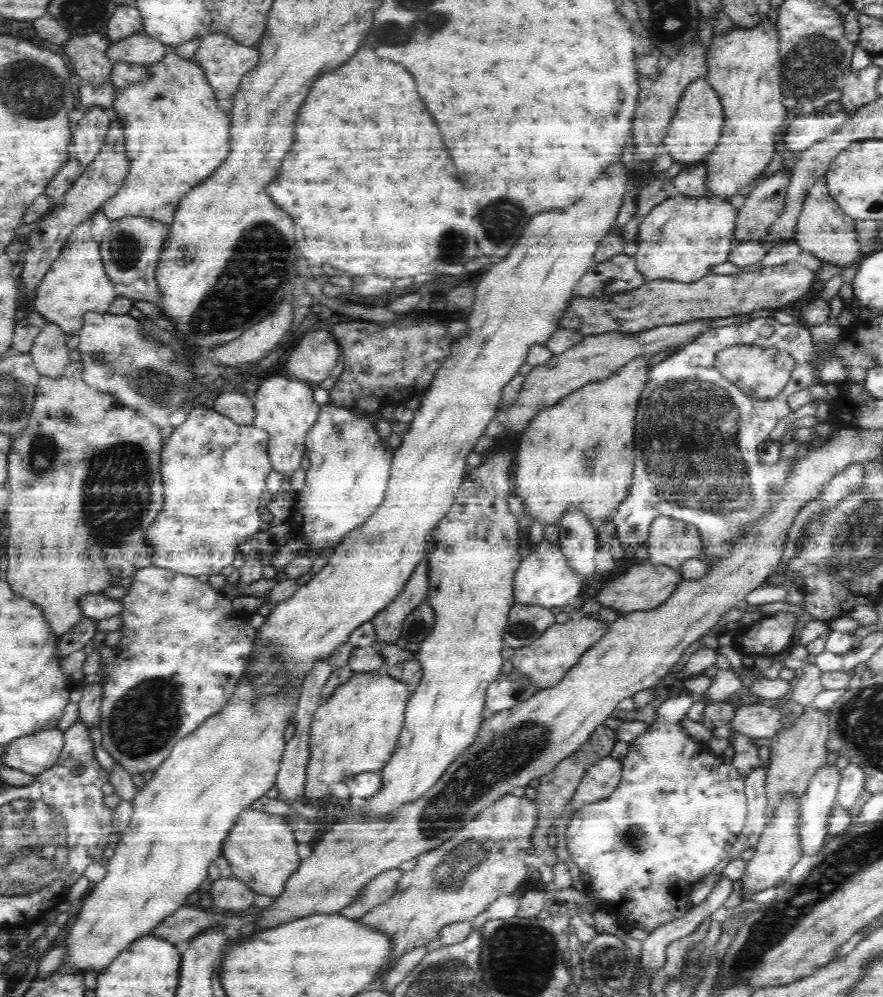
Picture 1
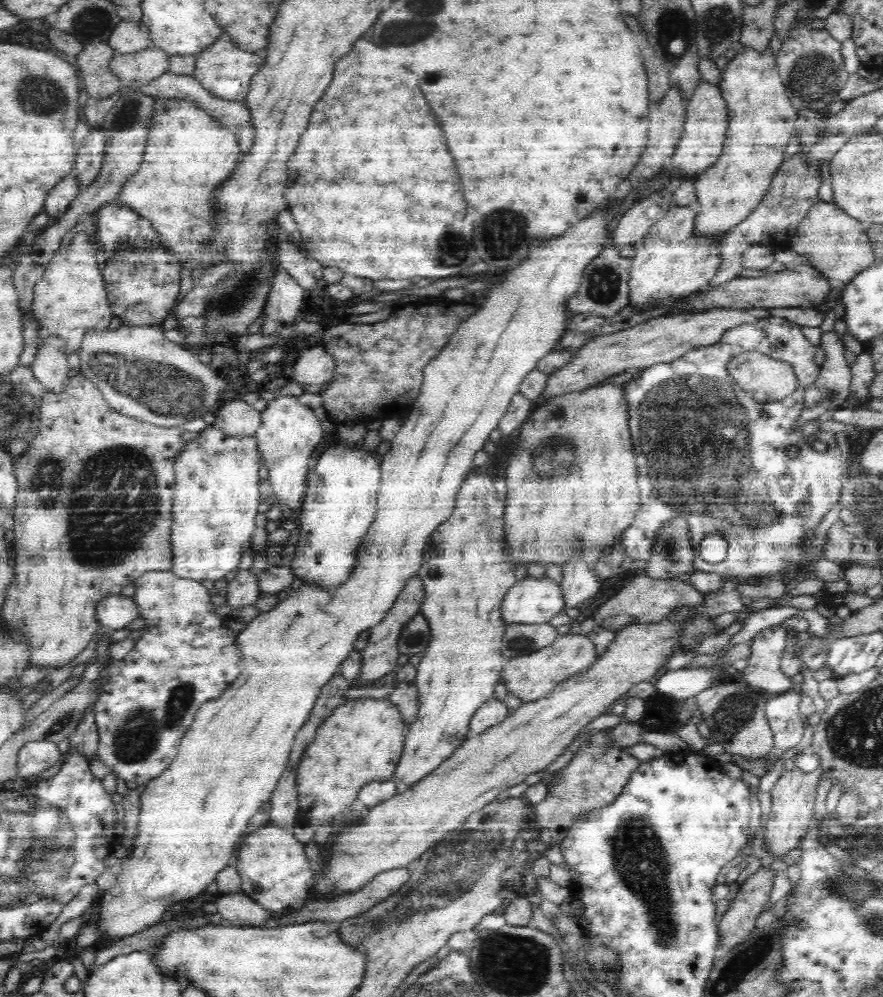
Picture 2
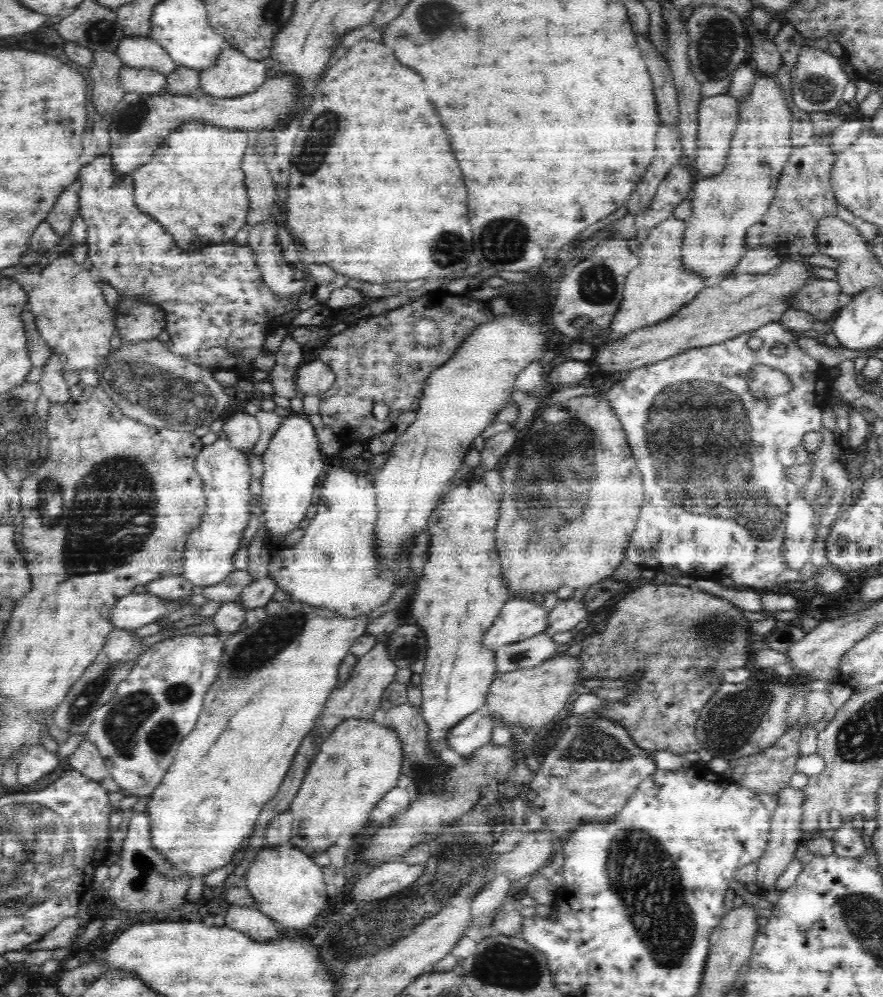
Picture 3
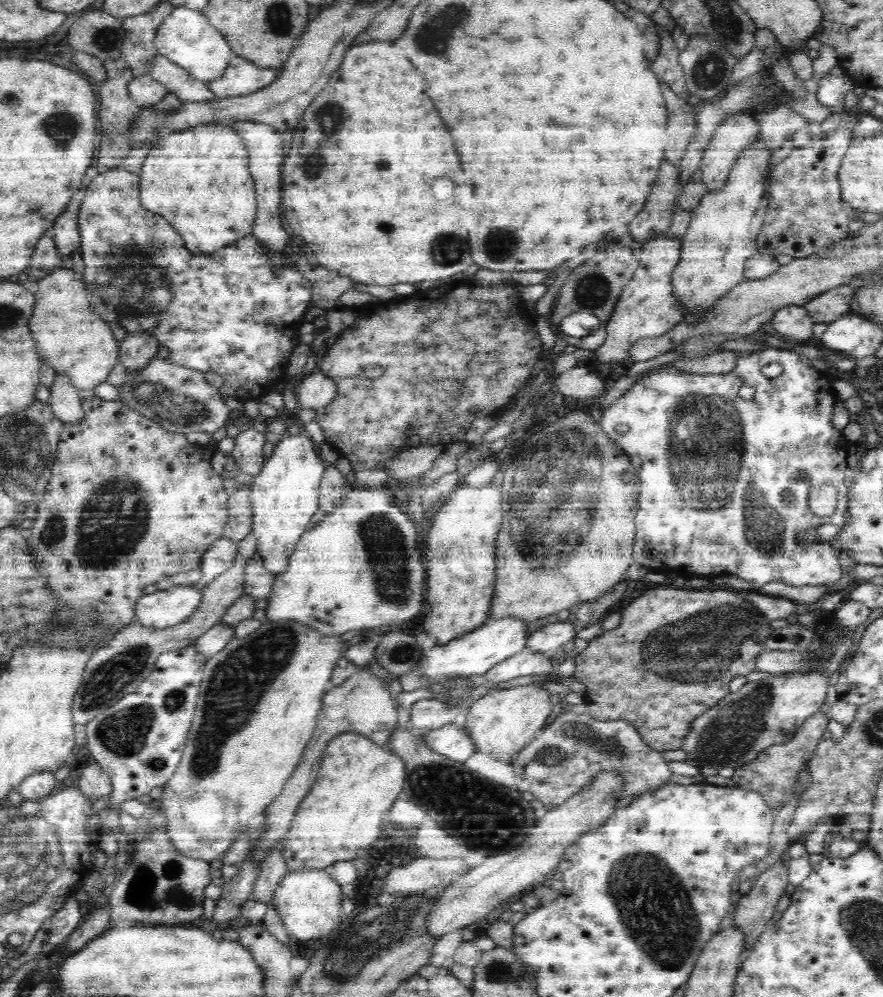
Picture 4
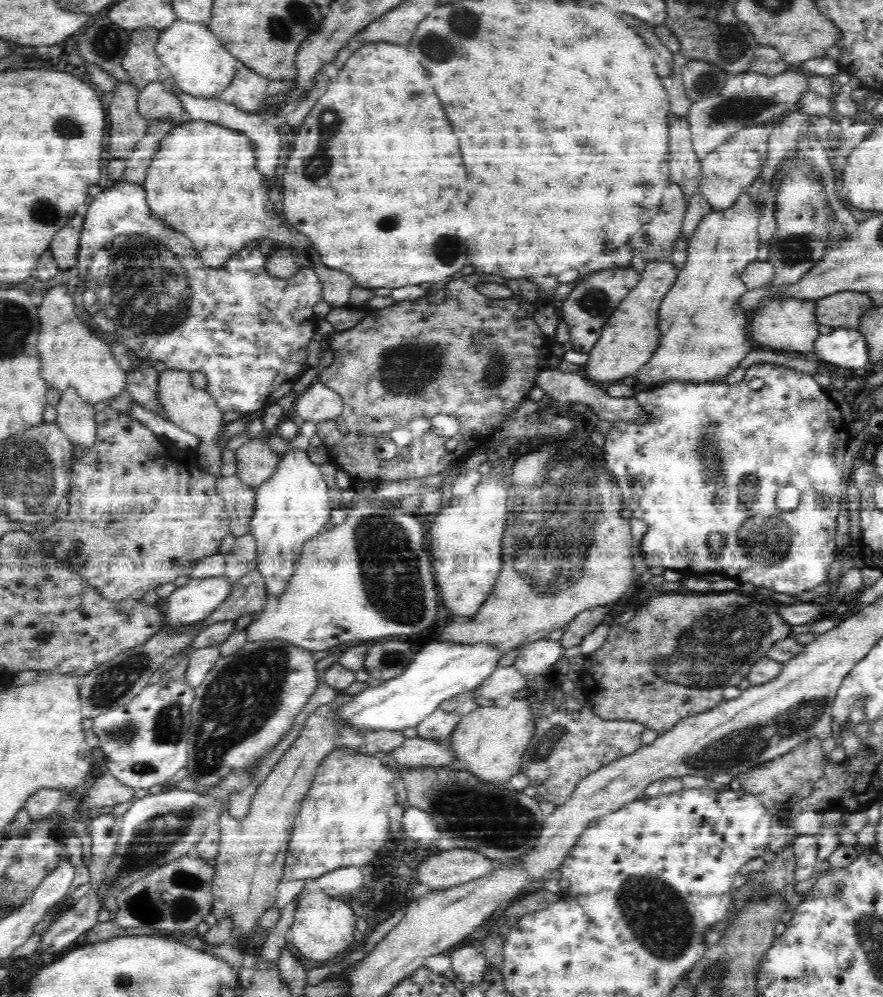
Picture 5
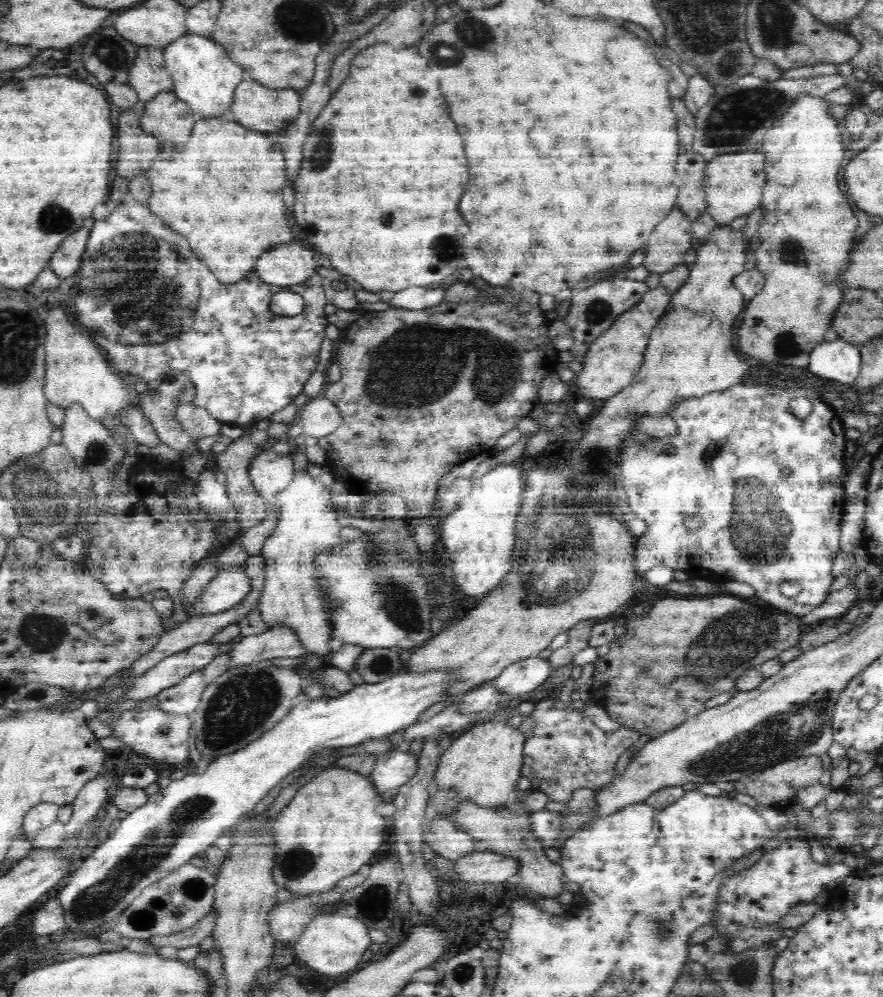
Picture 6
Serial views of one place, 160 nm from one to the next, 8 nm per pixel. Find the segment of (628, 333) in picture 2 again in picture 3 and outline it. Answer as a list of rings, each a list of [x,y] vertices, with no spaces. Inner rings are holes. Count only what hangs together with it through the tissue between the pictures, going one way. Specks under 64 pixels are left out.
[[[782,260],[776,268],[764,274],[736,273],[711,283],[692,302],[673,313],[669,320],[637,329],[620,341],[607,342],[608,346],[600,348],[596,354],[596,362],[600,364],[602,372],[610,375],[630,372],[671,359],[688,349],[720,344],[744,332],[753,332],[772,321],[780,321],[789,309],[785,298],[812,276],[812,267],[803,261]]]

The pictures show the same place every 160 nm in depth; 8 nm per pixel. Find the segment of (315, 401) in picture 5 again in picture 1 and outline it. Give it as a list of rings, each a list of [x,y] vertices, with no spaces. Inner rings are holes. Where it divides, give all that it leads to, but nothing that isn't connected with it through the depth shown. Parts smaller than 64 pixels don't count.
[[[330,331],[306,333],[288,358],[289,374],[300,380],[321,383],[337,365],[338,348]]]

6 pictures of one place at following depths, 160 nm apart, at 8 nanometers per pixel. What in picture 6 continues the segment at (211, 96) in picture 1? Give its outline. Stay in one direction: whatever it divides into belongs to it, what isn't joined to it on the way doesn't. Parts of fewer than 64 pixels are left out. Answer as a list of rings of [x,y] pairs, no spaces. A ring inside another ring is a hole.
[[[229,116],[197,121],[194,128],[192,128],[192,132],[189,133],[187,141],[181,145],[180,143],[174,143],[174,141],[165,141],[162,143],[157,158],[147,170],[146,175],[152,186],[152,190],[154,190],[148,200],[148,207],[151,209],[152,214],[159,216],[160,220],[164,220],[164,224],[168,224],[174,232],[182,234],[182,236],[190,242],[192,252],[196,254],[196,256],[200,256],[205,264],[208,264],[207,267],[214,272],[214,276],[216,276],[218,280],[240,280],[246,272],[255,268],[258,258],[260,258],[264,252],[272,250],[278,245],[291,244],[292,242],[302,240],[299,232],[295,228],[288,226],[288,220],[286,220],[287,208],[284,204],[284,198],[282,197],[282,188],[284,188],[284,182],[286,182],[287,168],[280,144],[272,143],[268,139],[267,133],[253,131],[241,126],[236,120],[231,119]]]

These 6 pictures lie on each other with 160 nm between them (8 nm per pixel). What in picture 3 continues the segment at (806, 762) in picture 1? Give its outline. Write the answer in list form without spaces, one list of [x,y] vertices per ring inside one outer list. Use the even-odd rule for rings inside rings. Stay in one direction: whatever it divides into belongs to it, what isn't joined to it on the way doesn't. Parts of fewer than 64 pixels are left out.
[[[784,788],[784,790],[780,792],[778,801],[780,806],[776,808],[774,816],[770,816],[767,848],[757,861],[758,876],[755,883],[761,892],[774,890],[774,886],[776,886],[780,876],[782,876],[787,865],[793,860],[794,853],[798,851],[800,846],[806,846],[808,843],[808,840],[806,840],[808,834],[804,834],[803,830],[803,804],[807,802],[806,792],[798,792],[798,790],[792,790],[792,788]]]

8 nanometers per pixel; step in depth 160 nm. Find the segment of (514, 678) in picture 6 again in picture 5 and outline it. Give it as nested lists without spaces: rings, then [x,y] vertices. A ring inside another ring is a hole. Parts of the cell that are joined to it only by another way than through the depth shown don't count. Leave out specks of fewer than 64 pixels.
[[[542,638],[542,640],[536,640],[532,644],[521,647],[513,664],[518,665],[526,673],[526,677],[530,678],[542,670],[546,670],[554,662],[558,662],[563,652],[564,648],[559,641]]]

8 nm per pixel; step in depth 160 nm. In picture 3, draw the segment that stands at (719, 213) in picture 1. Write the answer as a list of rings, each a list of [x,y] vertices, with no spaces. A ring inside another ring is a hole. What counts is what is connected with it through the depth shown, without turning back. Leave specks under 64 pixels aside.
[[[669,217],[658,226],[650,229],[649,235],[640,245],[637,258],[640,264],[628,274],[624,285],[623,299],[615,319],[609,325],[610,341],[620,341],[629,333],[648,325],[669,320],[709,283],[704,281],[702,273],[688,269],[682,261],[683,238],[687,223],[684,220]]]

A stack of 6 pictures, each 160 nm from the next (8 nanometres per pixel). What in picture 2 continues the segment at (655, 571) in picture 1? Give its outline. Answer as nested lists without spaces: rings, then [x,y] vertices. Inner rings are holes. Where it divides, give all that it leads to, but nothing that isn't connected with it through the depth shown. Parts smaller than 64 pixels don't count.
[[[675,577],[634,578],[628,586],[624,586],[616,596],[612,596],[604,606],[592,614],[597,626],[617,632],[629,623],[642,623],[644,621],[660,621],[670,611],[682,606],[696,608],[704,600],[703,594],[696,590],[690,583],[676,580]]]

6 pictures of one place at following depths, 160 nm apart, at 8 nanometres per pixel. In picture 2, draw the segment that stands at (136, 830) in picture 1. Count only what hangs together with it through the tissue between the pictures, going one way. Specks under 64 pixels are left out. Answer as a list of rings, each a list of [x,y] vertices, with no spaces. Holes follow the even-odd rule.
[[[602,210],[598,214],[591,214],[590,212],[574,224],[576,226],[566,229],[560,238],[556,238],[556,240],[552,238],[552,242],[546,242],[542,246],[532,244],[532,248],[530,248],[532,252],[530,252],[528,260],[524,260],[518,268],[514,268],[512,272],[508,272],[506,274],[506,282],[502,282],[500,286],[494,286],[490,290],[490,294],[486,296],[484,306],[477,308],[475,314],[461,324],[457,332],[451,337],[451,340],[448,341],[448,345],[440,352],[440,355],[436,356],[436,359],[432,360],[426,366],[420,395],[416,398],[412,410],[406,416],[400,430],[398,430],[396,436],[391,440],[389,451],[381,458],[380,471],[382,471],[383,475],[377,496],[376,518],[374,518],[367,532],[359,541],[355,553],[355,563],[347,579],[343,583],[334,585],[333,587],[322,587],[316,581],[304,583],[300,588],[293,590],[286,600],[279,602],[274,609],[260,613],[248,623],[246,628],[240,631],[238,642],[240,651],[242,651],[242,672],[240,676],[230,684],[219,698],[212,699],[210,702],[206,702],[200,706],[191,727],[186,731],[186,734],[184,734],[180,741],[176,758],[169,763],[168,768],[160,776],[157,776],[146,784],[146,788],[141,794],[140,819],[134,854],[128,856],[128,860],[124,862],[124,868],[120,872],[118,882],[114,884],[112,890],[108,890],[108,894],[102,898],[102,904],[100,904],[100,928],[106,932],[106,942],[112,944],[118,938],[128,938],[130,934],[138,934],[140,930],[156,925],[160,922],[164,910],[170,904],[174,904],[178,900],[184,900],[184,898],[198,896],[202,890],[205,890],[208,884],[216,881],[216,876],[224,868],[233,864],[234,854],[236,853],[237,846],[240,846],[240,841],[245,834],[246,828],[248,828],[248,822],[250,822],[250,819],[256,812],[263,808],[265,802],[271,800],[272,793],[278,782],[280,782],[280,776],[282,776],[282,772],[286,770],[289,764],[289,754],[291,753],[294,738],[296,738],[298,730],[308,723],[307,720],[320,696],[320,692],[322,692],[322,688],[330,682],[330,678],[341,668],[342,661],[346,660],[348,655],[353,651],[353,644],[358,640],[360,633],[363,630],[376,626],[387,615],[386,610],[390,611],[394,607],[398,599],[398,594],[403,591],[403,588],[407,584],[406,578],[411,578],[411,576],[418,574],[419,568],[423,563],[422,560],[424,560],[424,548],[426,548],[426,544],[428,544],[428,540],[436,530],[436,527],[442,524],[452,514],[460,485],[470,475],[470,470],[474,467],[473,460],[475,454],[478,450],[484,448],[484,444],[489,441],[491,432],[498,428],[500,419],[504,416],[506,409],[510,407],[512,398],[519,392],[519,387],[524,378],[526,378],[526,374],[530,370],[535,370],[537,363],[543,357],[551,354],[554,350],[558,350],[556,348],[559,346],[559,341],[556,338],[562,339],[568,330],[568,322],[566,321],[566,305],[568,304],[568,300],[578,290],[579,284],[583,279],[584,269],[600,254],[602,244],[609,243],[606,241],[606,238],[610,238],[610,234],[608,234],[610,230],[606,228],[606,218],[604,218],[604,212]]]

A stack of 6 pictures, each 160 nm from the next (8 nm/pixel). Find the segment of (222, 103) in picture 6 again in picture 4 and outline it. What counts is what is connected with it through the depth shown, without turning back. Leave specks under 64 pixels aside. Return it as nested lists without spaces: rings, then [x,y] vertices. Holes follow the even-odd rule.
[[[177,5],[161,21],[154,39],[159,56],[168,57],[190,73],[190,76],[208,83],[216,80],[228,68],[228,60],[234,56],[227,40],[214,28],[204,12]]]

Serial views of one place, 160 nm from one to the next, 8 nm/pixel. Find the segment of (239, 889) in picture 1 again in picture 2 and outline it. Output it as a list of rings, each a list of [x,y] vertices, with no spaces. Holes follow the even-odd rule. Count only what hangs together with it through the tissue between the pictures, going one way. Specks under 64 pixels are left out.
[[[243,892],[218,894],[216,905],[223,922],[230,925],[262,927],[262,924],[266,924],[268,921],[268,916],[272,915],[271,911],[260,906]]]

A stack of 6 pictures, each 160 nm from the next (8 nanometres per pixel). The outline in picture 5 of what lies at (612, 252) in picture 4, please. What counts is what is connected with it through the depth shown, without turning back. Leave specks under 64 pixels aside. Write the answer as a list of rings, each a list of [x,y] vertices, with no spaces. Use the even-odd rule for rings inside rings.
[[[616,265],[594,272],[590,276],[582,277],[580,284],[562,299],[562,302],[564,302],[562,310],[560,310],[562,314],[558,314],[560,319],[570,327],[571,336],[567,348],[580,353],[588,354],[588,352],[591,352],[600,339],[610,316],[639,280],[640,273],[636,272],[631,266],[619,268]]]

